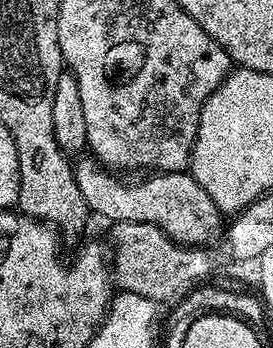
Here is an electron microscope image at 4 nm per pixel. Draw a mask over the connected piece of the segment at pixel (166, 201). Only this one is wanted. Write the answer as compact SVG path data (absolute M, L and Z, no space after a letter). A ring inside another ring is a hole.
M96 160L76 161L73 168L75 182L79 182L79 191L87 202L90 213L106 216L109 222L126 220L143 222L159 226L176 244L186 246L205 246L223 232L223 213L215 206L211 194L199 186L199 182L188 171L159 172L146 175L146 180L128 179L117 174L110 174Z

